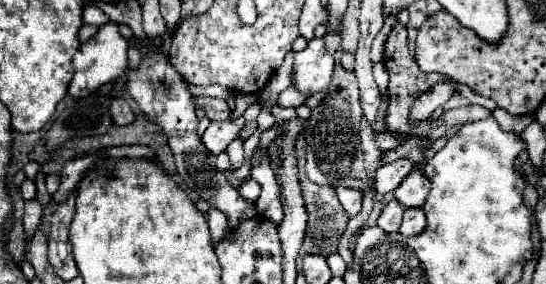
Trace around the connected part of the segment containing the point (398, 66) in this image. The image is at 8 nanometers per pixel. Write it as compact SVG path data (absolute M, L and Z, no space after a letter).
M398 22L392 32L388 34L386 40L386 50L384 50L384 64L386 70L390 74L390 106L388 106L388 114L386 114L386 128L388 132L396 132L396 134L406 134L406 136L422 136L422 138L430 138L432 142L444 136L444 130L438 130L438 122L422 122L422 124L414 124L410 122L410 108L416 100L418 94L426 92L428 88L432 88L436 82L440 82L444 76L442 74L426 74L418 68L416 60L410 56L408 52L408 42L406 42L406 28Z

